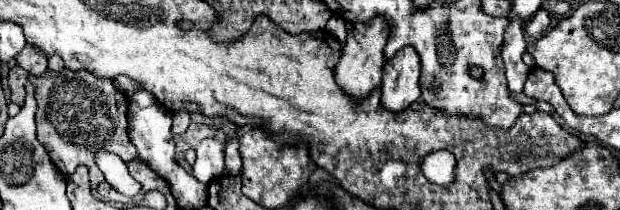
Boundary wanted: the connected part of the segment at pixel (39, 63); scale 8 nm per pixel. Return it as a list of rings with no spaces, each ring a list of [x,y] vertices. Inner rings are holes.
[[[27,44],[17,56],[17,64],[35,76],[41,76],[47,70],[47,54],[41,54],[39,48]]]

